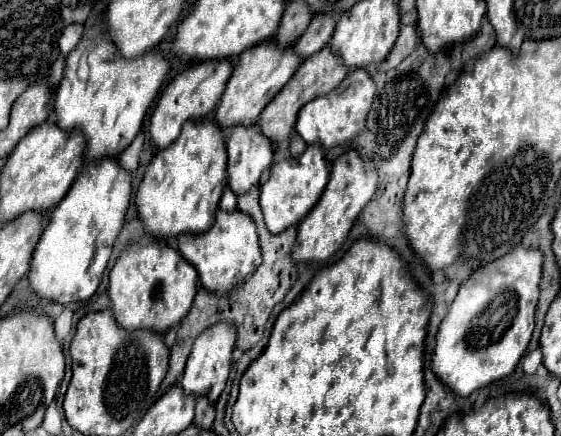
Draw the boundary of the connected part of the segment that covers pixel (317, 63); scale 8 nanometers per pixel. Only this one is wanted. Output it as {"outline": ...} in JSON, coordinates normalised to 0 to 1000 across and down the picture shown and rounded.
{"outline":[[[576,108],[569,122],[554,126],[551,135],[544,135],[533,158],[526,163],[526,172],[508,190],[508,200],[483,227],[483,236],[465,255],[462,268],[462,291],[465,305],[487,323],[487,342],[490,346],[504,346],[515,356],[515,328],[519,328],[519,305],[526,296],[526,278],[529,278],[529,259],[533,250],[551,236],[561,222],[572,222],[586,209],[594,209],[619,172],[619,154],[608,149],[604,131],[590,117],[590,108]]]}

